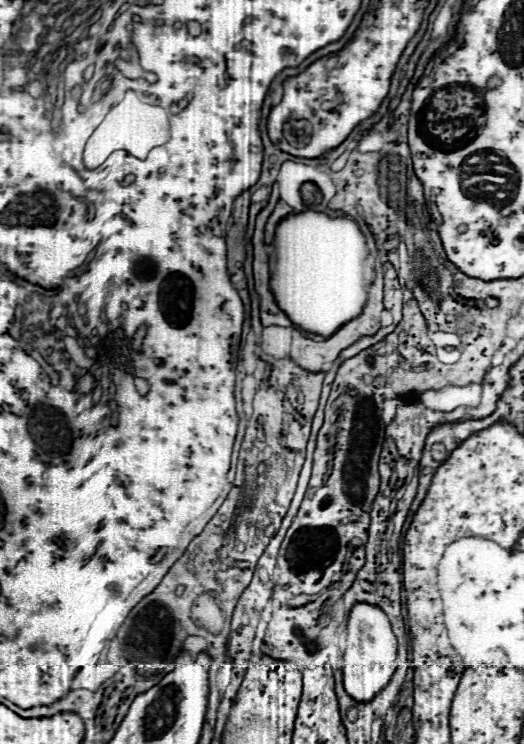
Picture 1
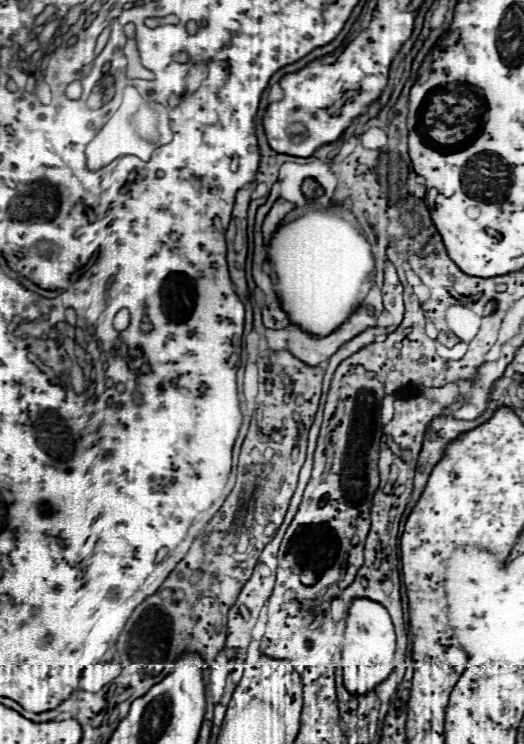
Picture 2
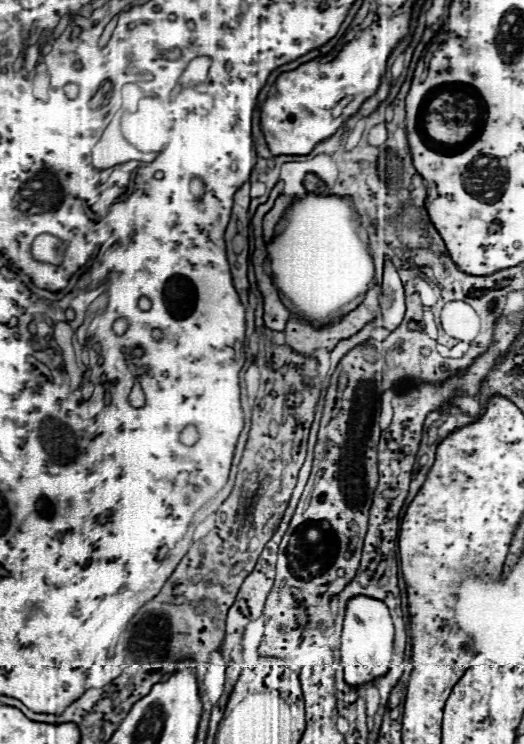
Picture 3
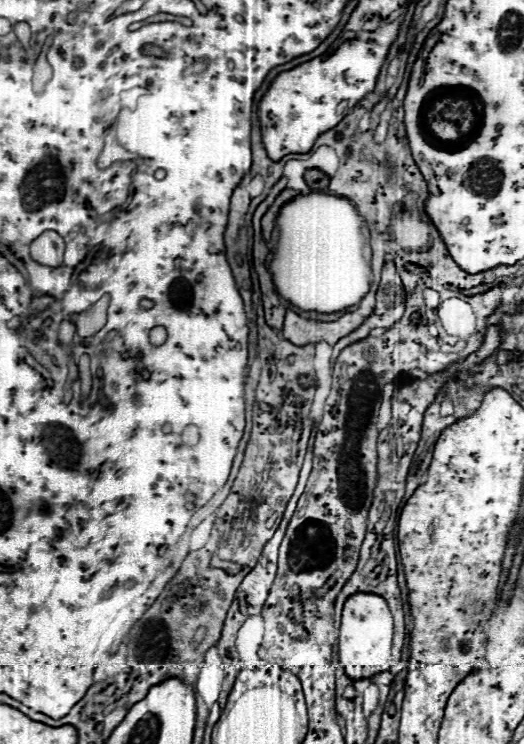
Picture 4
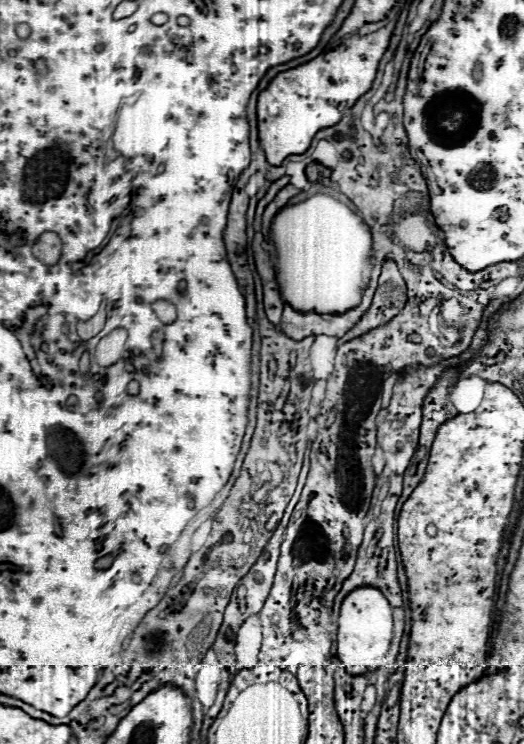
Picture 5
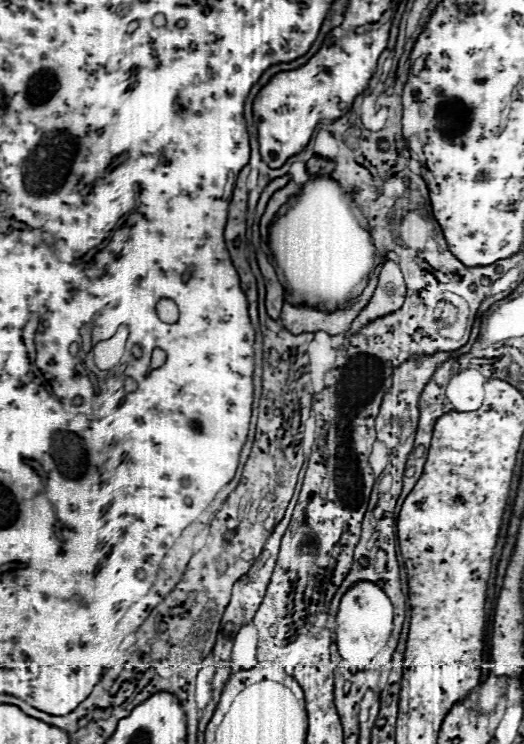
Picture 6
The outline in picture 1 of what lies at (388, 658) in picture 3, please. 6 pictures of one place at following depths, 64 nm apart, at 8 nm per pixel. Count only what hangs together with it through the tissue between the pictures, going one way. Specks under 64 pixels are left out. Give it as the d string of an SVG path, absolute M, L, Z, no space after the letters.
M366 602L354 604L348 616L348 638L342 664L344 688L348 696L352 696L356 702L370 702L374 696L378 696L380 690L392 678L392 672L396 668L396 656L398 656L398 642L396 636L392 634L386 614L374 604Z

